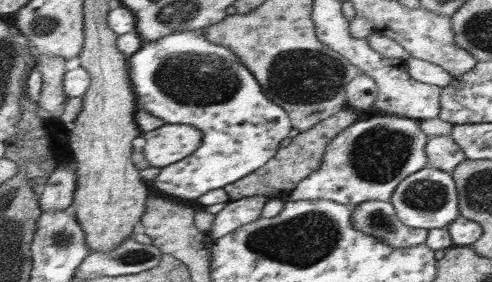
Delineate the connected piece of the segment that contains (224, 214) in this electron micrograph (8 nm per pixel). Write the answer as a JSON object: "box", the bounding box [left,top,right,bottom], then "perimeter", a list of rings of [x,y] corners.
{"box":[210,194,273,239],"perimeter":[[[256,194],[241,200],[227,202],[225,208],[215,215],[210,233],[216,239],[227,233],[256,221],[262,215],[264,205],[273,198],[264,194]]]}

